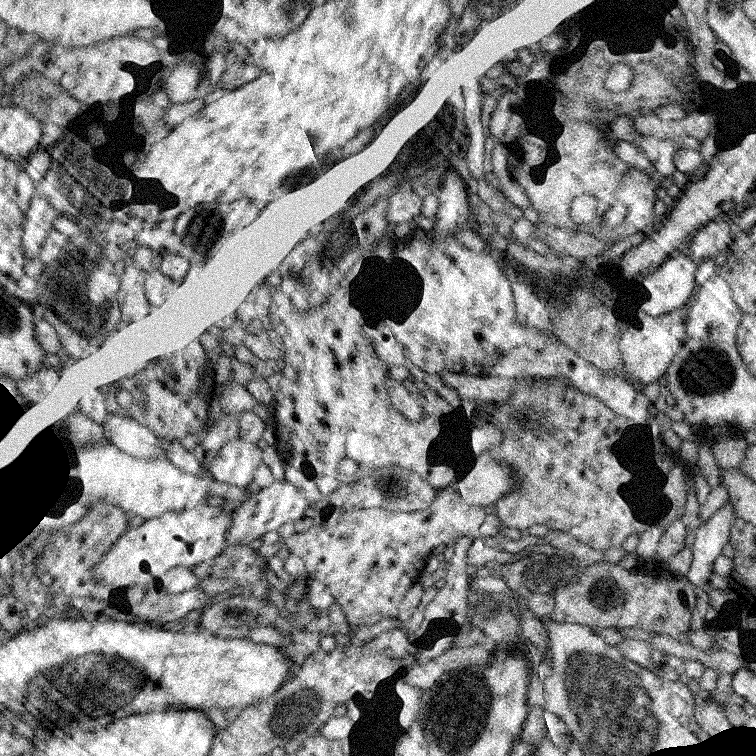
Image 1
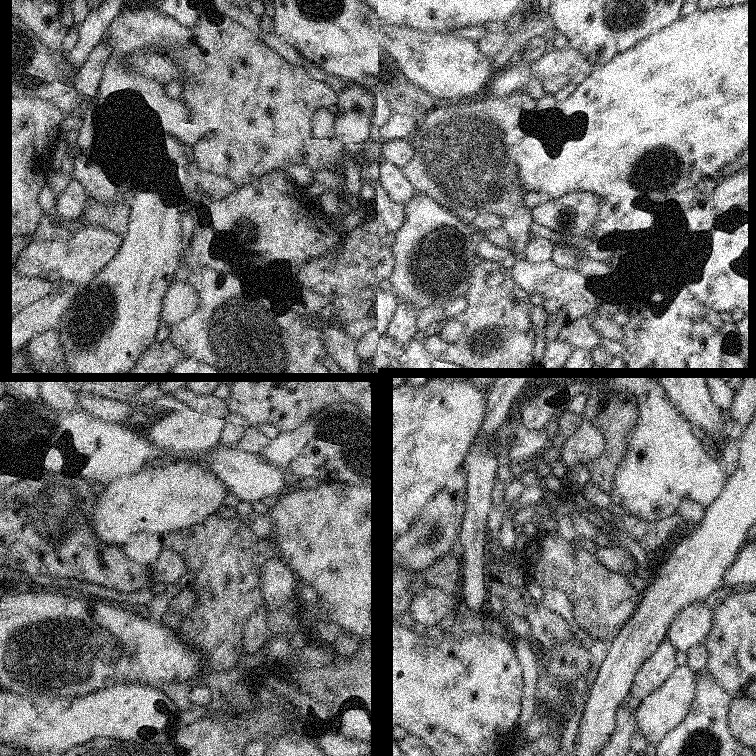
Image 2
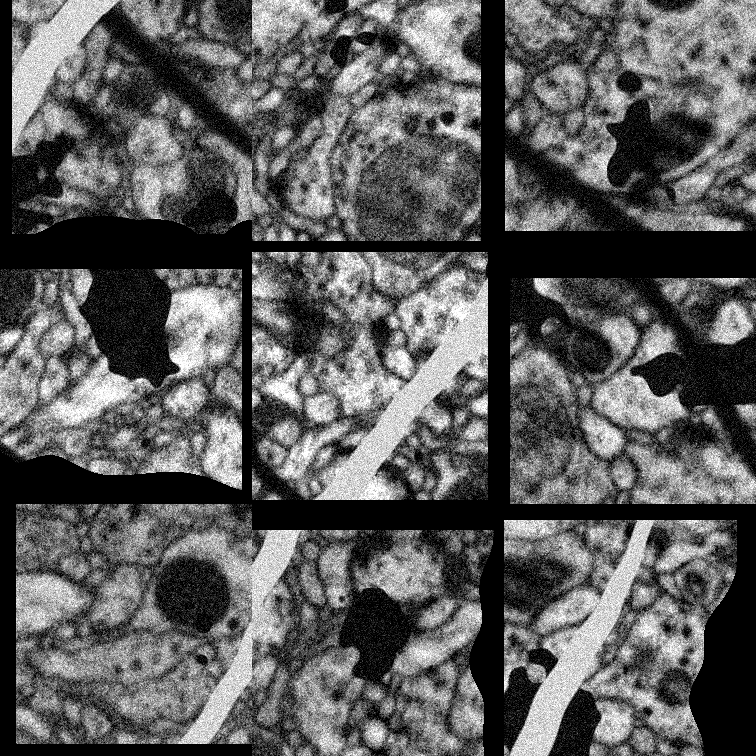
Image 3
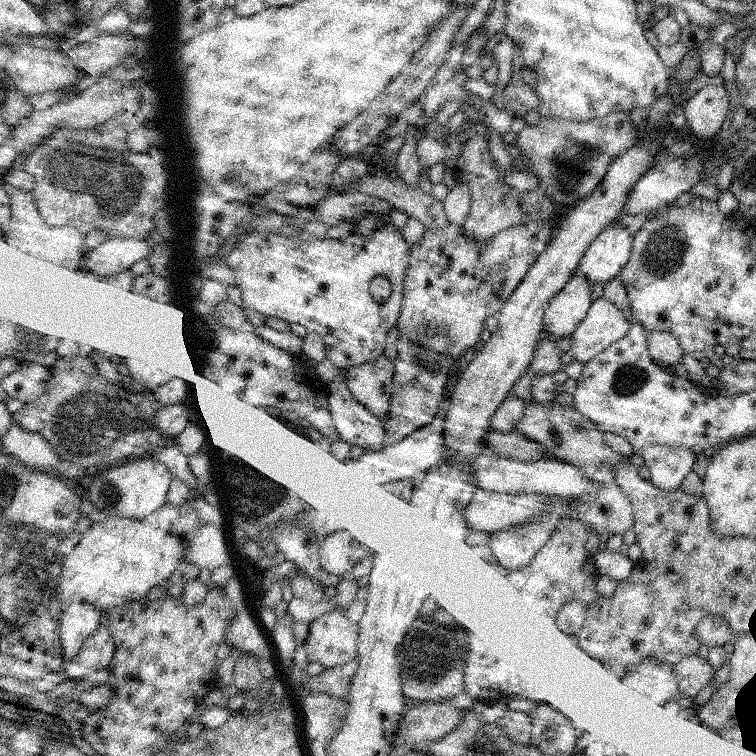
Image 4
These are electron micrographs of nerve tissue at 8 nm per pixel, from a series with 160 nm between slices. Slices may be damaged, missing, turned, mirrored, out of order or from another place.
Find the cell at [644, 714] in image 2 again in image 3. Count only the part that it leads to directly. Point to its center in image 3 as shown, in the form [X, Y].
[611, 723]

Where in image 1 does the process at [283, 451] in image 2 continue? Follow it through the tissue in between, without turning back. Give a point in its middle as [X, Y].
[283, 504]

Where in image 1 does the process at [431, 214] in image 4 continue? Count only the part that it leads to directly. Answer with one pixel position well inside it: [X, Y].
[583, 247]

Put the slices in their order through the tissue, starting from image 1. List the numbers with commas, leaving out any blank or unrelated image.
1, 2, 4, 3

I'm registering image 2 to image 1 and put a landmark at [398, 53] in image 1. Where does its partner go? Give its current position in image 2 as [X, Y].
[403, 462]

